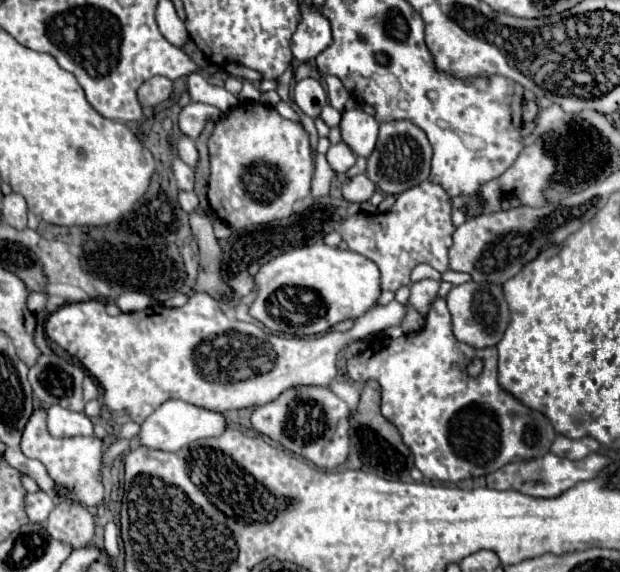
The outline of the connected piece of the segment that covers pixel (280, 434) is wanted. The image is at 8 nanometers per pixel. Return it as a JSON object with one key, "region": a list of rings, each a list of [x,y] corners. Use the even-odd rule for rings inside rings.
{"region":[[[294,386],[292,390],[284,390],[280,398],[258,406],[252,412],[252,426],[256,432],[270,436],[272,440],[280,442],[284,448],[292,450],[298,456],[304,456],[306,460],[314,462],[320,468],[332,470],[346,462],[350,452],[350,408],[344,400],[340,400],[332,390],[324,386]]]}

